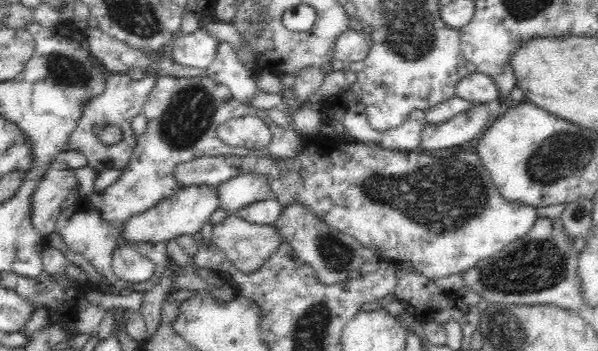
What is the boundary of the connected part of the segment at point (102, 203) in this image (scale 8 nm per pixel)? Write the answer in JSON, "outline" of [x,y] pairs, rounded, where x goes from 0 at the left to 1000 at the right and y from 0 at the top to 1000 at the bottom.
{"outline":[[[344,208],[321,219],[294,222],[266,217],[249,279],[237,308],[246,359],[227,416],[214,467],[204,481],[199,513],[169,541],[161,570],[166,632],[187,641],[196,661],[189,689],[187,764],[197,795],[221,803],[227,818],[241,812],[258,775],[258,749],[237,732],[221,692],[206,678],[206,644],[214,621],[242,607],[298,547],[304,530],[288,499],[289,476],[314,462],[328,444],[385,444],[405,427],[375,410],[363,385],[368,353],[388,336],[428,330],[446,350],[446,319],[426,305],[406,302],[390,279],[386,256],[375,239],[355,228]]]}

